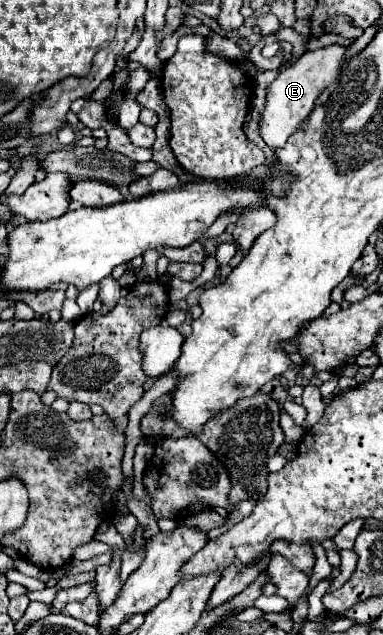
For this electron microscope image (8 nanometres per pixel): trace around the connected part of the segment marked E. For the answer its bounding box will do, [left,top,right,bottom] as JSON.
[259,45,345,149]

